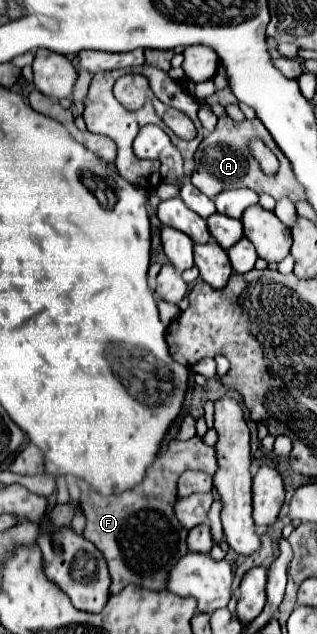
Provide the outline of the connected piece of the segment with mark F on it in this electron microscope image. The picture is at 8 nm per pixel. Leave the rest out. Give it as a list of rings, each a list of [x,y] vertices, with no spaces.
[[[192,437],[190,441],[170,441],[168,451],[148,469],[144,483],[126,491],[120,499],[104,499],[86,483],[80,483],[80,507],[86,517],[84,537],[102,551],[108,563],[112,575],[110,593],[120,593],[126,585],[164,591],[170,569],[188,553],[188,529],[184,529],[174,515],[174,503],[178,499],[176,483],[184,471],[204,471],[214,475],[218,471],[214,447],[208,447],[198,437]]]

